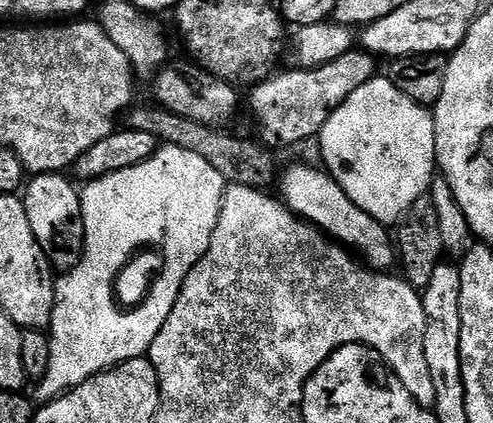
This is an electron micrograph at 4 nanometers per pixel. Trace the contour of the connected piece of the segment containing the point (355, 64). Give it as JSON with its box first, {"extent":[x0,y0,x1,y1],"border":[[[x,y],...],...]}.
{"extent":[247,48,378,148],"border":[[[354,48],[314,70],[288,68],[282,74],[274,73],[260,79],[249,98],[247,94],[247,106],[249,102],[249,110],[261,133],[260,141],[269,148],[276,148],[297,146],[308,138],[316,139],[331,112],[335,112],[335,108],[339,108],[355,88],[363,88],[363,84],[378,77],[377,65],[378,59],[368,50]]]}

